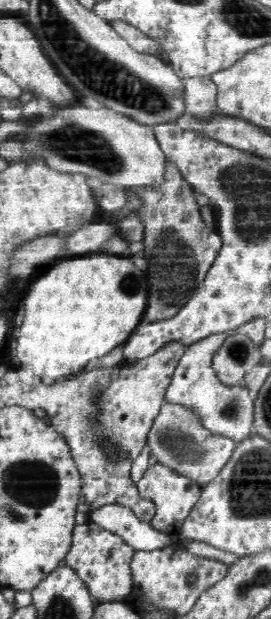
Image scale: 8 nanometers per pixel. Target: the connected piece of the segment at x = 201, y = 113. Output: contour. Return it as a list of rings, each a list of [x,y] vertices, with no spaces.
[[[201,76],[182,80],[183,102],[186,114],[198,116],[199,122],[215,120],[219,108],[217,105],[216,83],[212,77]]]

